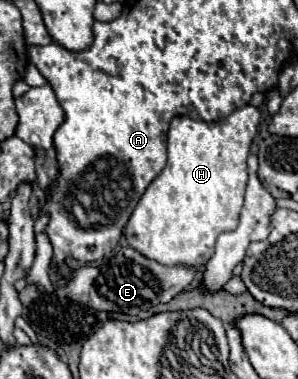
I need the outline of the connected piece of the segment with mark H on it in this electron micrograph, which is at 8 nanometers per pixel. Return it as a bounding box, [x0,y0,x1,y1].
[125,105,261,265]

